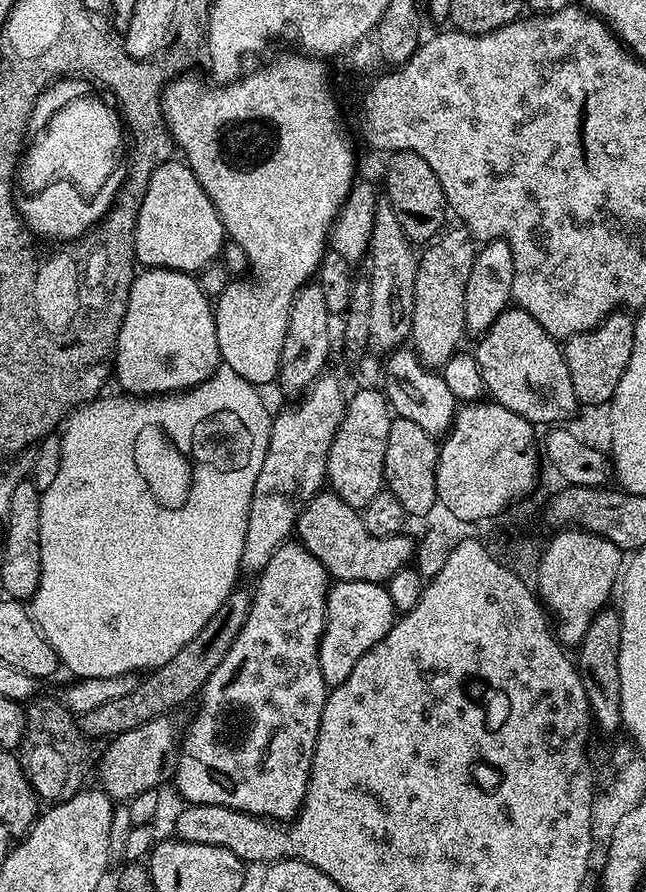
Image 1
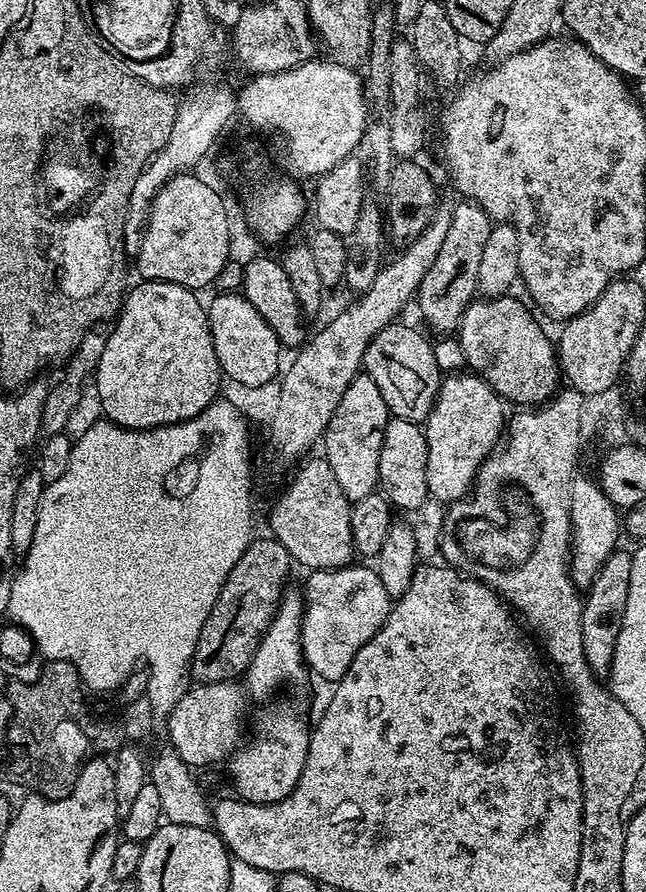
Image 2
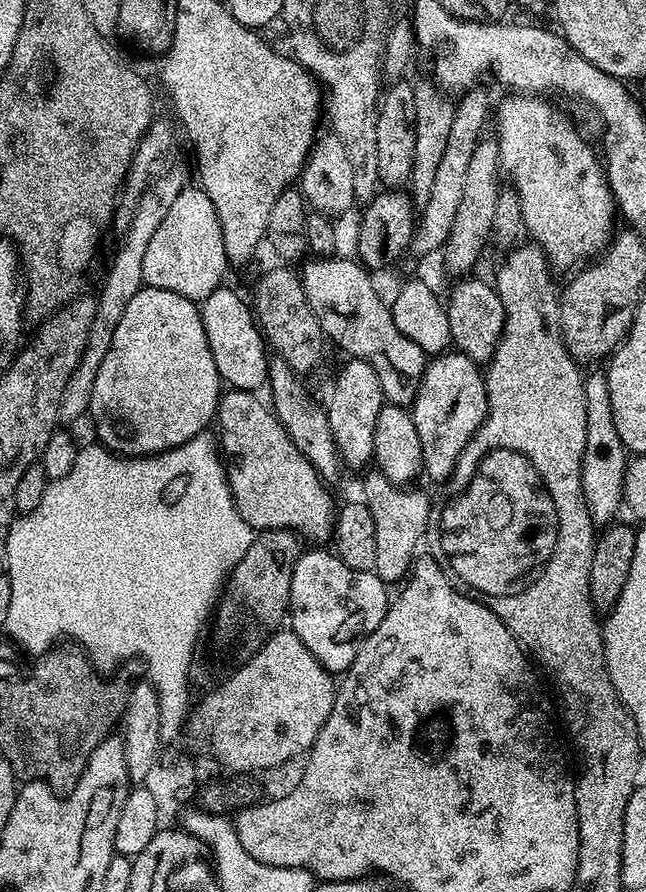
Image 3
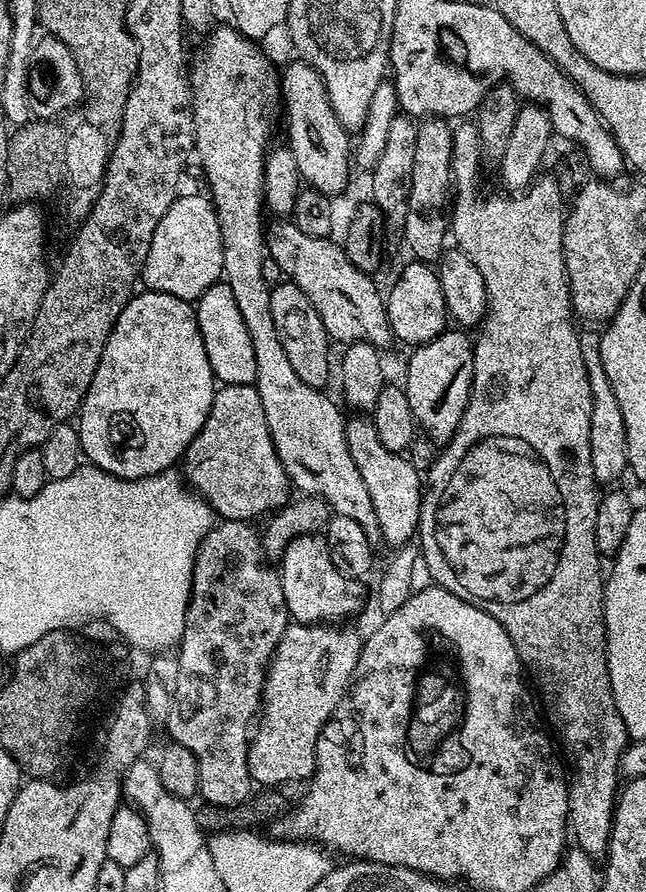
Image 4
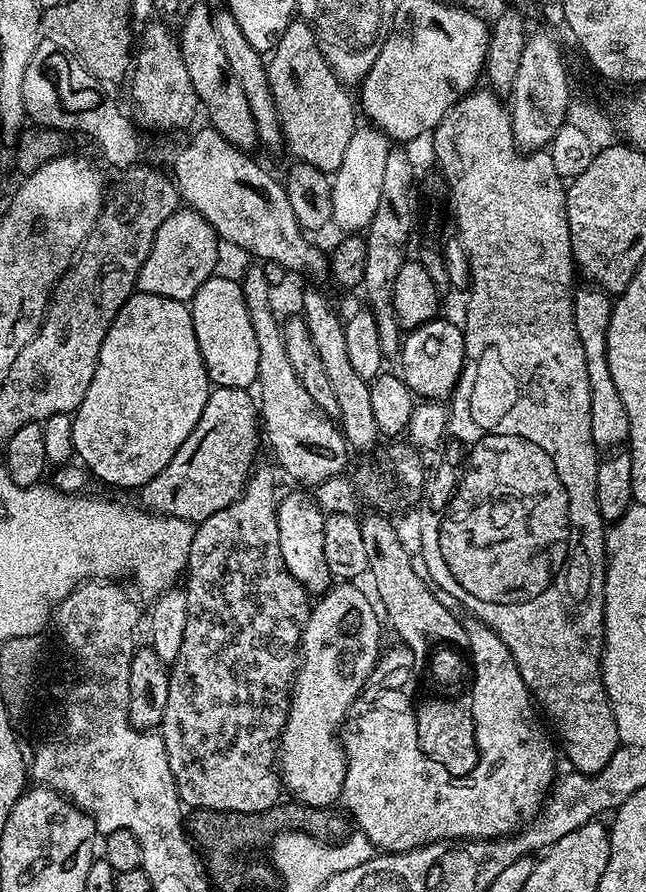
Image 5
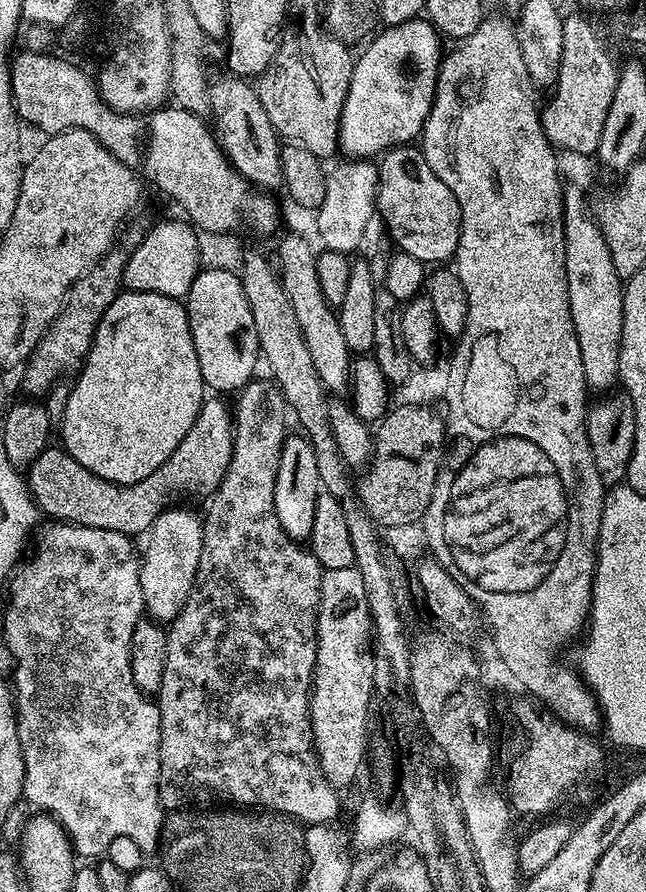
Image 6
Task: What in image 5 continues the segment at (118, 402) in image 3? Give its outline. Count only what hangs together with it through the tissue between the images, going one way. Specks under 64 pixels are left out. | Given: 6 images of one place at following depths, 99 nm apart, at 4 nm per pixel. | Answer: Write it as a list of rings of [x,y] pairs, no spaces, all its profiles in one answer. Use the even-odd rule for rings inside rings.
[[[137,291],[114,318],[100,347],[94,378],[90,378],[90,386],[72,416],[74,453],[79,463],[104,484],[133,490],[143,488],[150,478],[166,470],[166,462],[190,438],[190,430],[198,426],[198,418],[206,410],[209,391],[210,381],[202,362],[202,350],[198,350],[191,307],[183,300]]]

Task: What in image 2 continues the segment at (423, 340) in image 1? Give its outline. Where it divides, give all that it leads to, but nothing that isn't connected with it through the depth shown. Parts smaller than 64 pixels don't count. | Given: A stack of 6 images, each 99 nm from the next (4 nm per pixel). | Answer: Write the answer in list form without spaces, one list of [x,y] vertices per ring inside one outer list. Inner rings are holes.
[[[461,199],[460,204],[451,205],[450,231],[442,241],[442,250],[434,258],[434,266],[426,270],[420,289],[414,297],[415,307],[420,307],[420,316],[440,334],[452,334],[457,331],[463,312],[477,295],[478,265],[482,263],[482,250],[486,238],[490,235],[494,221],[482,210],[482,206],[470,200]]]

